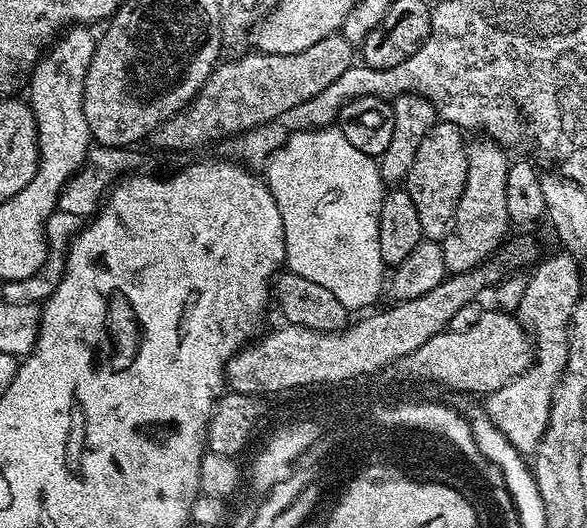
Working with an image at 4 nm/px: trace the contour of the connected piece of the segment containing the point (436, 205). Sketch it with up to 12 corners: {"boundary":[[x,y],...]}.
{"boundary":[[436,120],[405,188],[428,241],[442,242],[465,191],[468,142]]}

